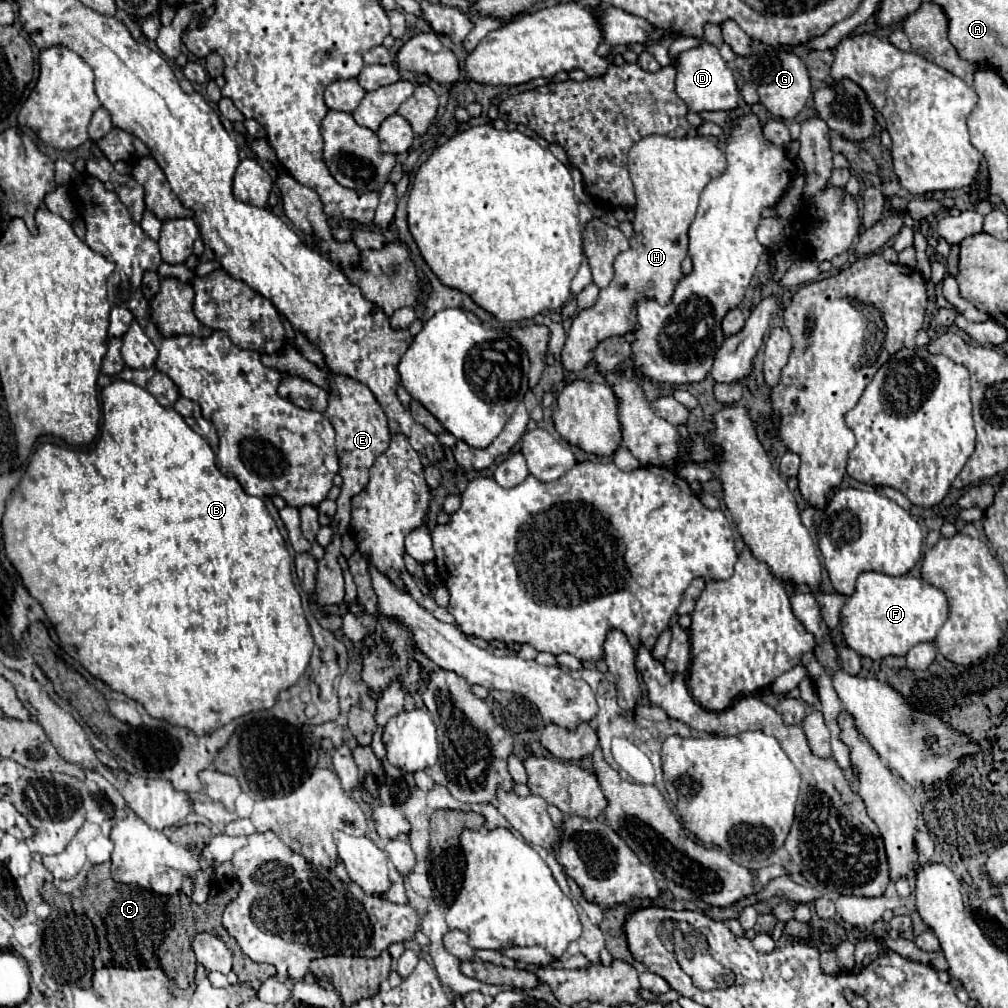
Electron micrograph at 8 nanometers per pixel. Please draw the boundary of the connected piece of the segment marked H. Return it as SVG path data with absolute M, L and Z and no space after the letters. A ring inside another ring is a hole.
M646 136L638 140L628 154L628 166L630 166L630 178L634 182L636 190L636 218L634 218L634 236L630 238L630 250L618 254L614 262L614 278L608 288L600 290L600 296L594 306L582 310L578 318L572 322L572 328L568 332L566 344L562 348L562 364L566 370L582 370L588 362L592 362L592 348L610 338L610 336L622 336L628 332L638 330L636 320L636 302L640 298L654 298L660 304L666 306L674 294L674 286L684 278L682 274L682 260L688 256L688 226L694 220L696 208L698 208L698 196L706 188L706 184L718 174L724 174L726 170L726 156L718 150L712 138L706 136L694 136L694 138L668 138L668 136Z

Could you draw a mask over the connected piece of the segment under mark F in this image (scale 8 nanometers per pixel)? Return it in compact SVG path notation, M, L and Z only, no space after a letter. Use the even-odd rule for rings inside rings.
M862 572L856 580L856 592L842 606L842 622L840 632L844 636L844 644L850 646L860 656L868 656L872 660L880 660L886 656L904 656L912 646L920 642L934 642L938 630L946 622L948 604L944 592L926 584L922 578L912 576L888 576L880 572Z

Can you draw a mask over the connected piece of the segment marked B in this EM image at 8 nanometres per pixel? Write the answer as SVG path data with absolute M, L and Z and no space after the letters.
M114 380L110 386L102 388L102 412L104 424L100 440L92 450L74 452L54 444L44 444L34 452L32 462L28 464L20 486L12 492L2 518L8 560L22 576L26 590L42 604L60 642L68 648L68 652L72 652L74 660L78 660L94 678L106 682L112 690L140 702L152 718L190 728L196 736L202 736L248 712L272 708L276 696L304 676L314 648L314 638L292 578L293 559L263 499L246 494L234 476L222 474L214 464L214 452L208 442L196 434L174 408L160 406L148 390L132 382Z

